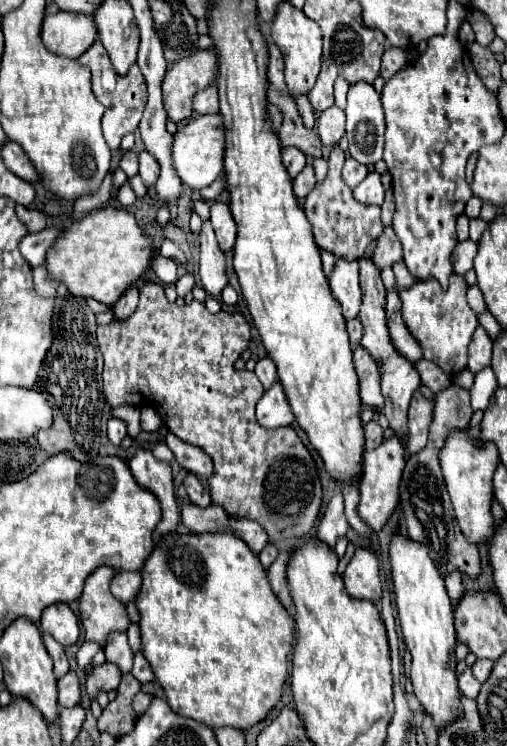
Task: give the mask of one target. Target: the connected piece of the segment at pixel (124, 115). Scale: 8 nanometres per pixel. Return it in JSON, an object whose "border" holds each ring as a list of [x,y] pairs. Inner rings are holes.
{"border":[[[95,40],[91,44],[91,48],[77,58],[77,62],[87,66],[93,74],[93,92],[95,92],[97,100],[107,108],[105,116],[103,116],[103,134],[105,134],[109,148],[115,152],[121,144],[121,138],[125,134],[137,130],[139,120],[145,110],[145,78],[141,76],[141,68],[137,68],[137,64],[133,64],[125,76],[119,76],[113,70],[113,64],[109,60],[109,54],[105,52],[105,46],[99,40]]]}

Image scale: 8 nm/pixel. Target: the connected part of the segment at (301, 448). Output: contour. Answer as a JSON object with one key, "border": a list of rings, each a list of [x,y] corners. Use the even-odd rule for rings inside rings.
{"border":[[[145,280],[139,288],[139,306],[129,318],[97,326],[97,342],[105,360],[103,392],[111,408],[119,408],[125,402],[133,406],[153,406],[169,432],[203,448],[215,464],[215,474],[209,478],[211,498],[215,504],[221,504],[229,514],[259,522],[271,540],[301,538],[315,526],[321,510],[323,490],[317,464],[291,426],[277,430],[259,426],[255,409],[264,393],[263,384],[257,380],[255,372],[237,372],[233,368],[235,360],[247,348],[249,338],[249,324],[241,312],[221,310],[219,314],[209,314],[205,304],[197,300],[181,308],[167,302],[161,284]]]}

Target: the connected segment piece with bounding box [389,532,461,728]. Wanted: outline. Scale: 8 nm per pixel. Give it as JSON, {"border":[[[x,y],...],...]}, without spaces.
{"border":[[[395,532],[389,546],[393,592],[399,612],[399,624],[403,632],[405,646],[413,656],[411,682],[415,696],[423,704],[425,712],[435,718],[435,726],[441,728],[461,714],[461,702],[457,692],[455,676],[455,626],[453,626],[453,606],[445,588],[437,564],[431,560],[429,550],[423,544],[413,542],[411,536]]]}

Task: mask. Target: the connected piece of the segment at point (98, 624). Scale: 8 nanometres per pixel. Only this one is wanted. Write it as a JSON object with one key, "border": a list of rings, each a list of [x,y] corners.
{"border":[[[107,566],[95,568],[85,580],[83,594],[79,598],[79,620],[87,642],[97,642],[105,646],[109,634],[117,630],[127,630],[129,618],[125,614],[123,602],[111,596],[109,582],[115,570]]]}

